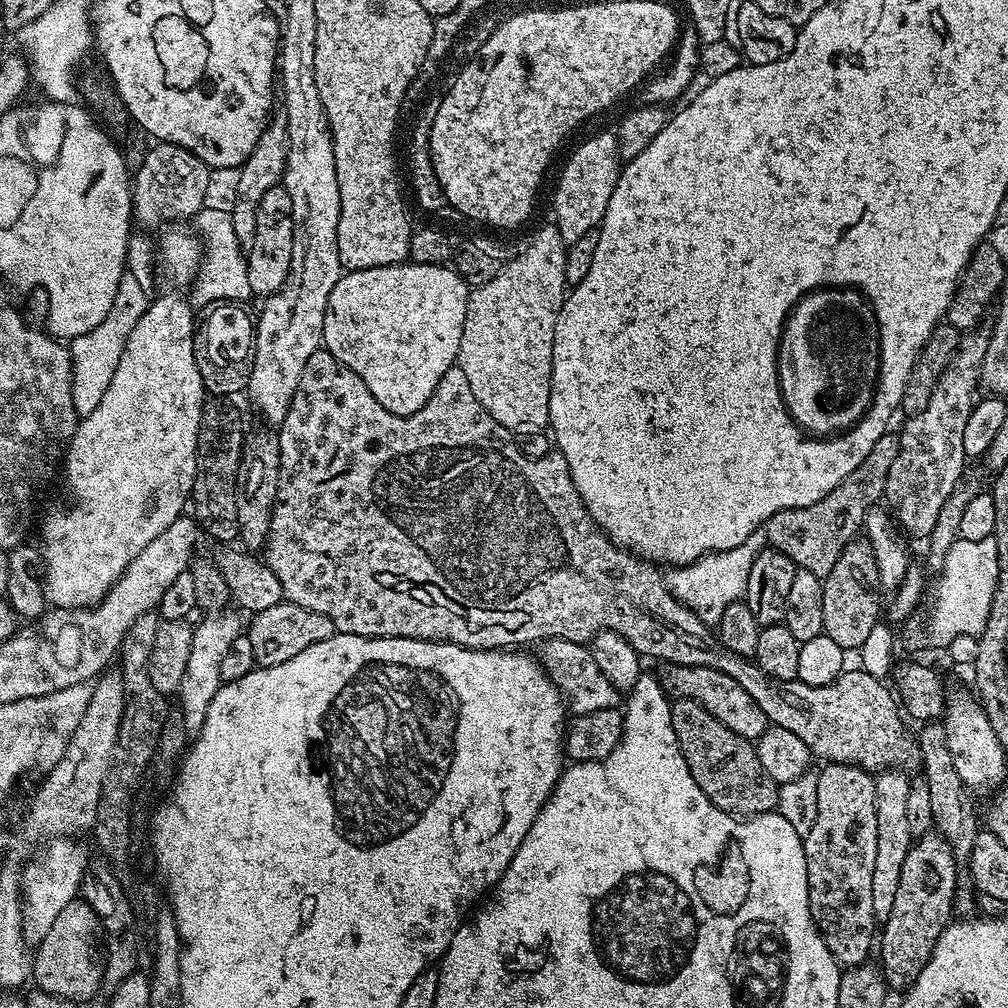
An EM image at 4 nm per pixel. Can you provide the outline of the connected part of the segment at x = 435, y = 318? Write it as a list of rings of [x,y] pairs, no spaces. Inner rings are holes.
[[[405,262],[370,270],[345,271],[334,290],[330,290],[330,302],[326,302],[322,347],[334,354],[342,366],[354,370],[354,374],[366,382],[366,390],[370,390],[390,414],[409,416],[428,401],[442,374],[457,363],[469,295],[467,279],[461,273],[459,276],[452,266],[442,264]]]

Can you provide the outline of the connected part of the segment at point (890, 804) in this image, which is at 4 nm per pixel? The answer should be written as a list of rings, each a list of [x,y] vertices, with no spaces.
[[[884,770],[875,777],[876,797],[874,811],[878,817],[878,855],[874,857],[874,914],[877,921],[883,922],[894,906],[894,893],[898,890],[898,878],[902,874],[902,862],[914,843],[910,834],[910,822],[907,815],[907,804],[910,799],[912,780],[904,770]]]

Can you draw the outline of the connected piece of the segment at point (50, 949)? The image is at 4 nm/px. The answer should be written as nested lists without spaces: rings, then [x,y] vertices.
[[[75,899],[58,913],[46,938],[42,938],[34,948],[31,979],[35,987],[46,990],[46,994],[59,994],[70,998],[77,1006],[84,1006],[87,1000],[101,995],[104,983],[104,926],[90,910],[85,900]]]

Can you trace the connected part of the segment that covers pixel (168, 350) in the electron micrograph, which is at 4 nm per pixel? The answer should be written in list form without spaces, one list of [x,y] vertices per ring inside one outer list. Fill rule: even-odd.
[[[168,292],[165,296],[160,296],[151,301],[146,310],[146,314],[142,314],[142,318],[138,318],[138,322],[134,325],[134,330],[130,330],[130,338],[126,338],[126,346],[122,350],[122,358],[118,358],[118,370],[114,370],[114,378],[107,388],[102,402],[98,402],[98,406],[89,416],[83,417],[76,425],[76,433],[73,434],[72,440],[62,457],[62,472],[64,468],[64,485],[60,488],[60,497],[56,500],[56,505],[49,510],[44,516],[44,521],[40,524],[40,540],[44,543],[44,552],[42,548],[42,579],[44,581],[44,595],[49,605],[57,608],[86,608],[95,606],[100,603],[100,599],[110,591],[114,586],[114,582],[118,580],[120,575],[126,570],[126,566],[130,566],[130,562],[134,562],[134,558],[138,558],[139,552],[147,546],[148,543],[154,542],[154,538],[158,538],[158,534],[162,534],[162,530],[166,530],[166,526],[170,526],[170,522],[174,522],[185,511],[186,505],[189,503],[192,495],[192,487],[194,486],[194,474],[196,473],[196,447],[198,446],[198,426],[200,425],[200,415],[204,409],[206,393],[204,391],[204,383],[202,382],[202,374],[198,374],[198,366],[194,358],[194,346],[190,342],[190,324],[188,328],[188,315],[191,314],[193,305],[187,299],[185,301],[176,292]]]

